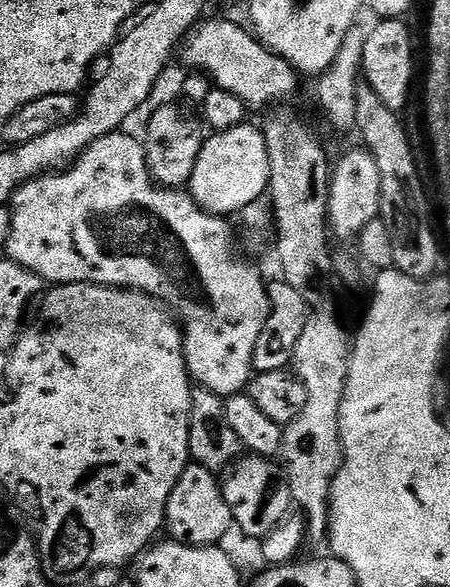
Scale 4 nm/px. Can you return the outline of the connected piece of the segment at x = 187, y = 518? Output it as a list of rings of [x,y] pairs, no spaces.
[[[196,464],[186,466],[183,476],[179,476],[179,484],[171,492],[165,509],[164,529],[169,530],[168,537],[184,546],[216,546],[228,530],[234,529],[231,508],[227,508],[227,500],[222,483],[217,482],[218,475],[212,470]]]

